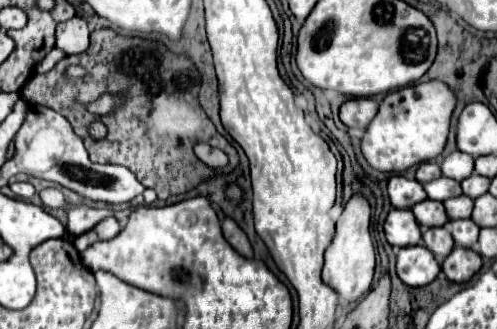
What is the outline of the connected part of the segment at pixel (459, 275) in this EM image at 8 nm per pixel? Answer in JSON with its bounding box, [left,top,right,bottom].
[441,246,481,282]

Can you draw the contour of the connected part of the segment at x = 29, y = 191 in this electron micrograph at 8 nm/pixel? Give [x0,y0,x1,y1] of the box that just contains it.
[9,182,35,198]

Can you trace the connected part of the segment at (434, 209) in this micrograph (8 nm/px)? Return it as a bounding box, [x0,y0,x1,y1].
[411,200,449,226]

